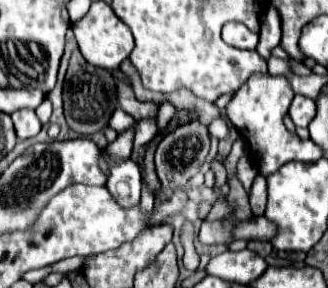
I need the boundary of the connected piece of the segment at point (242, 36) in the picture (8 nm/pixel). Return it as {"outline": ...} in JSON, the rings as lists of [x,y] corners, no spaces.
{"outline":[[[228,22],[222,28],[222,40],[234,48],[242,50],[254,50],[258,44],[258,34],[250,32],[244,24],[238,22]]]}

